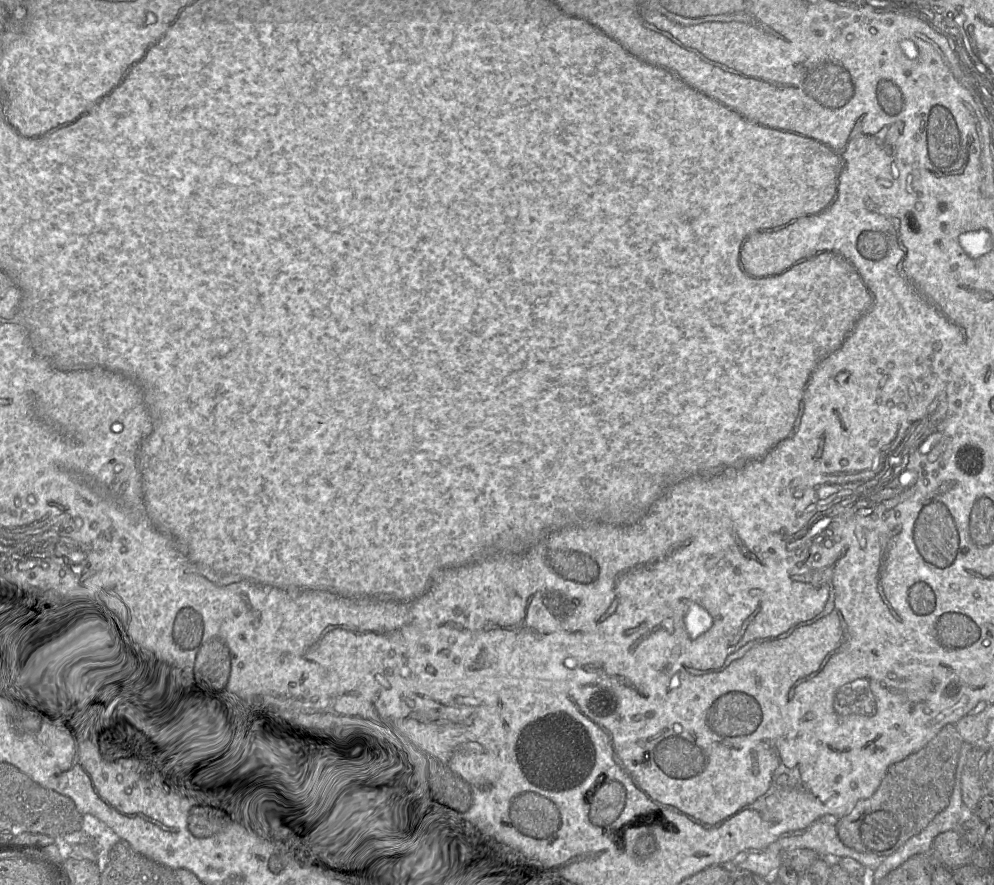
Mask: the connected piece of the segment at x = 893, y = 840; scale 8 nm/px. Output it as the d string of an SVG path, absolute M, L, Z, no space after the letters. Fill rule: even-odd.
M948 724L922 749L891 765L875 793L835 821L843 844L886 858L920 833L949 804L962 742L955 725Z

